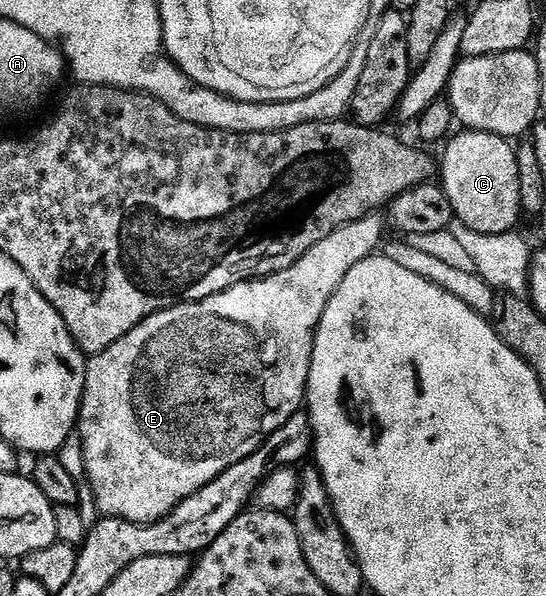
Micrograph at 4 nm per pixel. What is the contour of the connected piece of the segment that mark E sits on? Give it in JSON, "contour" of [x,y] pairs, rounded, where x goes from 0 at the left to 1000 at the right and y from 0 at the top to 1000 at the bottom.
{"contour":[[[679,357],[665,367],[634,374],[615,384],[593,404],[571,411],[557,431],[549,431],[527,451],[509,455],[504,461],[487,461],[480,468],[454,468],[449,475],[434,475],[388,498],[357,502],[353,505],[326,505],[278,525],[249,552],[227,559],[220,572],[198,579],[183,594],[170,597],[158,611],[158,658],[150,661],[150,688],[147,691],[147,723],[154,732],[154,750],[161,758],[163,782],[181,797],[176,836],[181,852],[194,864],[240,867],[253,874],[282,874],[302,867],[319,856],[319,849],[366,822],[375,810],[385,810],[403,794],[410,794],[432,773],[460,763],[480,742],[505,720],[513,720],[540,693],[555,688],[560,674],[560,641],[568,624],[568,607],[575,597],[575,565],[582,559],[582,547],[590,529],[597,522],[601,505],[615,492],[615,485],[637,465],[637,458],[659,438],[678,433],[694,419],[700,393],[707,388],[707,374],[698,359]]]}

